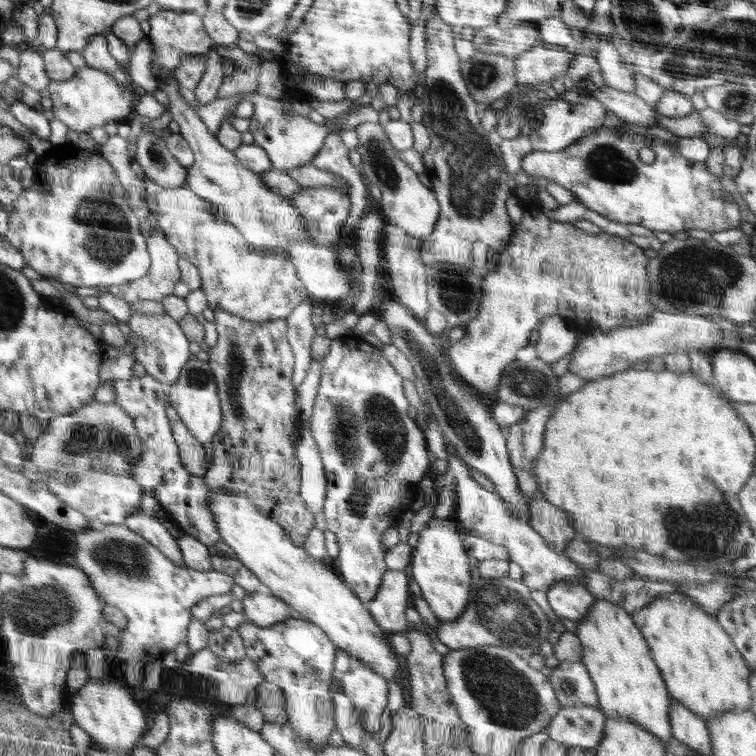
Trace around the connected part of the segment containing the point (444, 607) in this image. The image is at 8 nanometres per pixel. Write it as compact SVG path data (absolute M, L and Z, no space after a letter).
M454 518L431 519L419 532L419 539L411 556L412 578L422 591L422 598L432 608L436 618L451 623L466 608L470 596L471 570L473 560L466 554L459 526Z

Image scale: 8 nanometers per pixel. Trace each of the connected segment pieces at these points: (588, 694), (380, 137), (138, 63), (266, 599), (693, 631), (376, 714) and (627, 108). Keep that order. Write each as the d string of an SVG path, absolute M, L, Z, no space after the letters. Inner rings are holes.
M561 661L548 677L562 706L599 704L595 684L582 661Z
M378 121L363 122L355 128L355 131L358 137L355 149L362 157L359 164L360 172L367 184L374 184L381 190L380 208L386 223L403 228L413 236L412 238L418 240L422 248L422 240L431 235L440 214L435 192L431 187L427 187L399 157L397 148L390 144L384 126Z
M144 36L144 39L142 39L140 43L137 43L135 47L131 49L130 53L126 73L137 86L144 88L147 92L156 90L158 88L158 80L154 78L151 73L153 45L150 36Z
M252 593L246 595L242 601L246 620L252 621L259 627L269 627L282 623L291 617L292 608L274 595Z
M682 593L658 595L650 604L631 615L651 650L672 699L678 700L705 721L724 711L750 711L752 691L749 678L752 670L717 621L717 615L706 613L695 599Z
M352 658L350 670L341 678L343 693L351 700L362 725L370 734L376 736L382 725L381 718L388 702L388 682L363 660Z
M604 84L602 88L590 94L598 102L602 102L607 111L613 112L626 123L634 123L646 128L657 124L656 111L632 92L622 92Z

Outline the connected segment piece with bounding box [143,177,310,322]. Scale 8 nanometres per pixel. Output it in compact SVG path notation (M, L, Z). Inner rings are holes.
M148 177L143 179L143 183L149 212L158 221L165 239L172 244L181 258L188 259L198 268L201 287L209 302L208 308L211 310L221 308L254 322L268 322L285 319L296 306L310 297L292 261L288 260L284 254L264 253L252 249L233 224L215 214L213 204L200 198L186 184L180 188L167 189Z

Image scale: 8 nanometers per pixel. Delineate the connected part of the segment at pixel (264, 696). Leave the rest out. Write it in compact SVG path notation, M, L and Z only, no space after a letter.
M266 681L259 684L255 706L265 723L287 723L285 694L279 686Z

